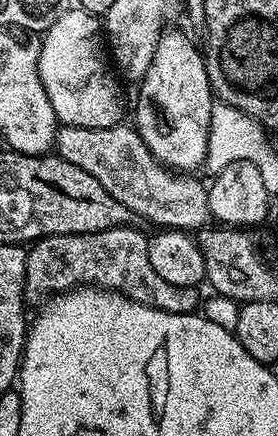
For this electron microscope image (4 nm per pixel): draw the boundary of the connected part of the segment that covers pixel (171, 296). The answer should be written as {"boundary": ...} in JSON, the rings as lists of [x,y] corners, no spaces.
{"boundary":[[[122,224],[109,230],[97,230],[89,234],[57,234],[44,236],[27,248],[25,266],[25,294],[27,304],[42,305],[61,292],[69,292],[80,286],[107,288],[128,296],[133,302],[141,302],[169,314],[194,313],[200,307],[201,296],[195,288],[173,286],[165,282],[153,266],[149,266],[148,233],[138,232],[135,226]]]}

